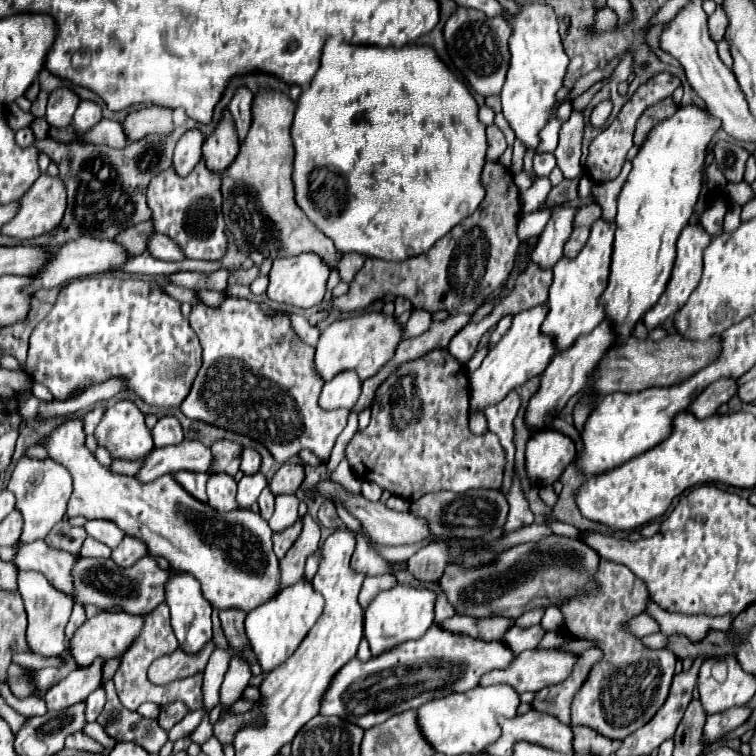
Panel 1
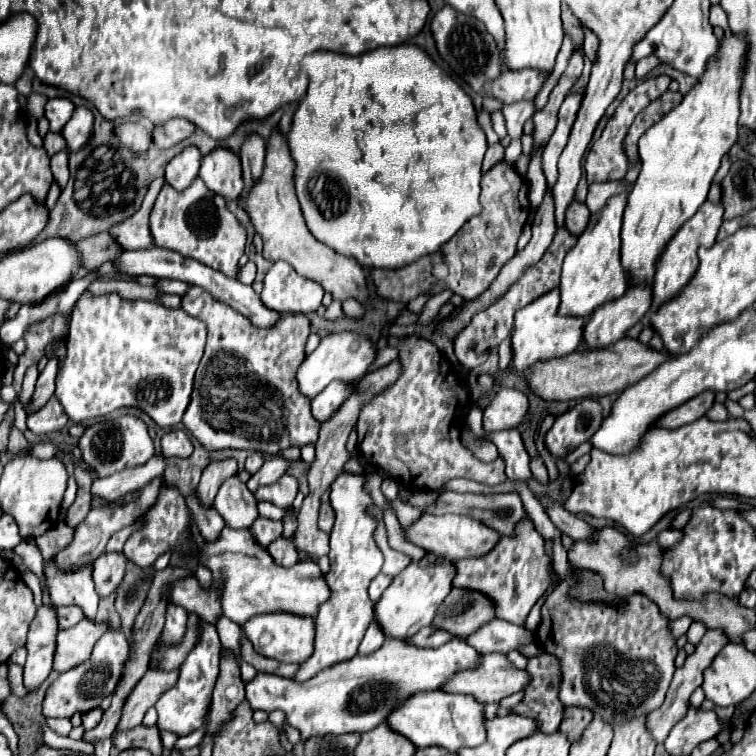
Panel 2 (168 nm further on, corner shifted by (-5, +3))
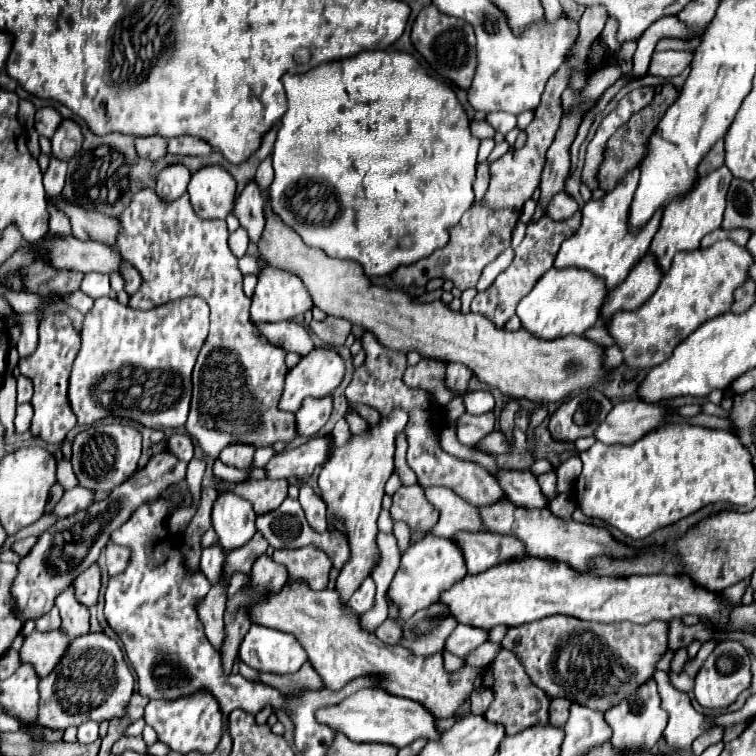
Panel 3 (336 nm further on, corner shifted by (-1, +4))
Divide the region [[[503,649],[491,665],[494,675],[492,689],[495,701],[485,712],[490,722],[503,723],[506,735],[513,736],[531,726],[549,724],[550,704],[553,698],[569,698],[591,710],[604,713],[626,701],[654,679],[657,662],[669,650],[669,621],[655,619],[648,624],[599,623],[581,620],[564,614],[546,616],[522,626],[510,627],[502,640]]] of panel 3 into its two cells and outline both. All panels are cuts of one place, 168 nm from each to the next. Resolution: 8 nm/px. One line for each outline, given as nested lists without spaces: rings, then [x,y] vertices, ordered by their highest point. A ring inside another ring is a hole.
[[[554,614],[510,627],[502,646],[518,655],[531,681],[551,699],[569,698],[572,703],[604,713],[654,679],[657,662],[669,650],[669,621],[605,624]]]
[[[502,650],[495,658],[491,668],[495,680],[492,689],[496,697],[484,714],[490,722],[503,723],[508,736],[519,734],[525,729],[531,729],[531,726],[546,726],[549,724],[552,699],[531,681],[530,675],[526,672],[526,667],[523,666],[523,662],[517,654],[510,652],[510,650]]]

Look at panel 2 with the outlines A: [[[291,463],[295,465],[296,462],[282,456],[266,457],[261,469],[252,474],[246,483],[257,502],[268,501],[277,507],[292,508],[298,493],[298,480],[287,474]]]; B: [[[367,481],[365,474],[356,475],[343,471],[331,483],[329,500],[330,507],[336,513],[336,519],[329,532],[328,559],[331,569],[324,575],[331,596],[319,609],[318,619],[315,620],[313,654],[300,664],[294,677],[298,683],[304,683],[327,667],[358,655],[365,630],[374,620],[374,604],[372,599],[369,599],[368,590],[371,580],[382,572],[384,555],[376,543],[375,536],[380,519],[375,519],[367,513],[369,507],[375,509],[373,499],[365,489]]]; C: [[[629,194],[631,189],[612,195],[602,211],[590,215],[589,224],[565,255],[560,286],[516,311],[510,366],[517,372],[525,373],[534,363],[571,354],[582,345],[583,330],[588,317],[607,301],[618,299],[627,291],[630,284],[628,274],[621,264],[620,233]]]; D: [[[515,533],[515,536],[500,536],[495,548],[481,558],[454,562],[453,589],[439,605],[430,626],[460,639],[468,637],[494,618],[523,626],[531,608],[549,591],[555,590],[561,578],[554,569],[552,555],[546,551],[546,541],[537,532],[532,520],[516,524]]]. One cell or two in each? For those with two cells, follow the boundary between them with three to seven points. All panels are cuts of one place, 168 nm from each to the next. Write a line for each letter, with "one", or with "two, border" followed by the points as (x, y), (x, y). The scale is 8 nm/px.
A: two, border (286, 474), (283, 474), (274, 483), (259, 486), (253, 491)
B: one
C: two, border (560, 286), (558, 311), (564, 315), (585, 316), (587, 318)
D: two, border (454, 586), (476, 590), (483, 594), (494, 608), (494, 617)

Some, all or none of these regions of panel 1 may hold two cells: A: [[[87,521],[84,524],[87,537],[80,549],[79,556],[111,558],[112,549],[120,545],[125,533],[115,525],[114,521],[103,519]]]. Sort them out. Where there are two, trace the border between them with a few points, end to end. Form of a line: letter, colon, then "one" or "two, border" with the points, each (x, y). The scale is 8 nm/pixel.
A: two, border (87, 536), (95, 537), (112, 548)

